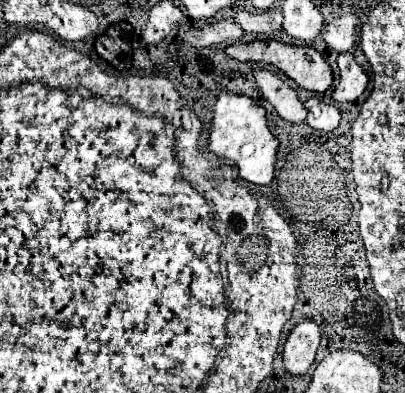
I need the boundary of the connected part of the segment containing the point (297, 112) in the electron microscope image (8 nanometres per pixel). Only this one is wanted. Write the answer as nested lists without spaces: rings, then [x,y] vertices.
[[[258,69],[254,72],[260,93],[274,105],[278,115],[288,123],[302,123],[306,119],[306,107],[300,103],[296,91],[286,85],[272,71]]]

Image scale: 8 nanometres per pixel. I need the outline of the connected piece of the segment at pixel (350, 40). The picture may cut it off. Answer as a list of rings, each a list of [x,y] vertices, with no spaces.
[[[356,15],[336,17],[332,23],[328,23],[326,31],[322,33],[328,49],[334,49],[338,53],[352,51],[352,47],[356,43],[356,25],[358,25]]]

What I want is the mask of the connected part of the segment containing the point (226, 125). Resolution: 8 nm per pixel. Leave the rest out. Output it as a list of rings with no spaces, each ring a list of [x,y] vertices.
[[[222,93],[214,105],[214,117],[210,121],[208,151],[220,159],[226,159],[238,167],[242,179],[258,185],[268,185],[274,177],[278,139],[270,133],[266,125],[264,107],[256,105],[244,95]]]

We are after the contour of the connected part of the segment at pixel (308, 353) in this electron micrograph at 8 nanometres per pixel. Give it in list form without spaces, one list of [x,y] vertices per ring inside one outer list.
[[[302,319],[298,325],[294,325],[282,353],[286,371],[290,371],[292,375],[304,375],[314,363],[320,341],[322,331],[316,321]]]

